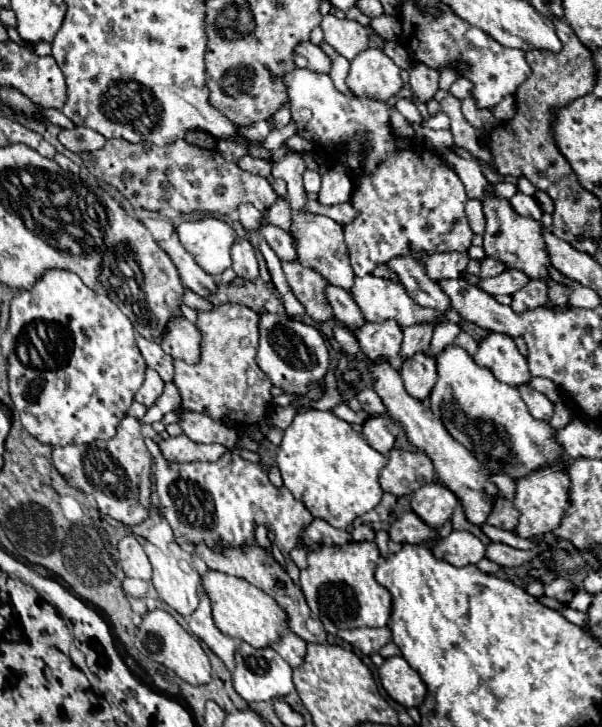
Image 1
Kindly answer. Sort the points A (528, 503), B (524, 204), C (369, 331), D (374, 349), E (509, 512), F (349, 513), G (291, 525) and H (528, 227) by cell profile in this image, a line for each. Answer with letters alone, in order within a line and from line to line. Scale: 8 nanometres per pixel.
A
B
C D
E
F
G
H

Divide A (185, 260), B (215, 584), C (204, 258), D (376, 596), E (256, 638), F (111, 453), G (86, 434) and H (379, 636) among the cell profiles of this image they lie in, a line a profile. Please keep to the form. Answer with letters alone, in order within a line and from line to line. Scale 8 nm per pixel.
A
B E
C
D
F
G
H

